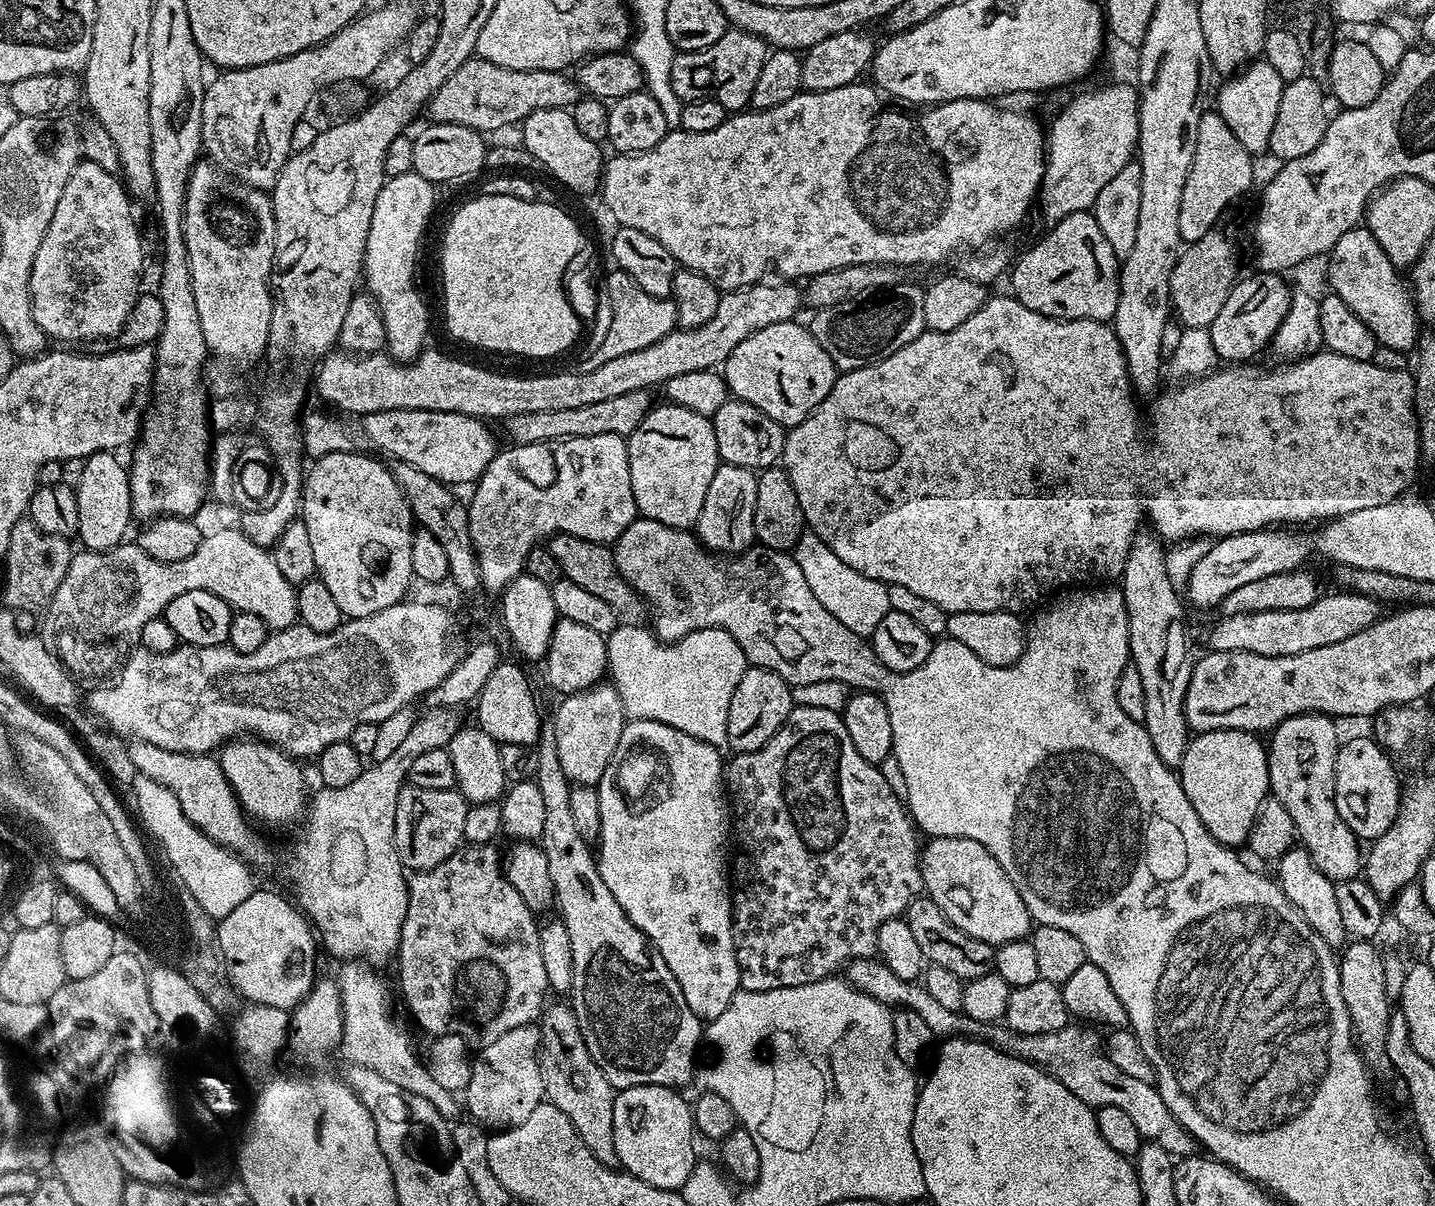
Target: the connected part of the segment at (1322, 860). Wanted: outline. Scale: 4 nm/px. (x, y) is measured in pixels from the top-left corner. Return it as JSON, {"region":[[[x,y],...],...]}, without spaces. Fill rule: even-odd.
{"region":[[[1305,714],[1302,716],[1291,716],[1286,718],[1271,733],[1267,741],[1268,750],[1268,783],[1270,785],[1271,795],[1282,806],[1286,806],[1286,814],[1296,827],[1296,835],[1299,843],[1310,854],[1314,866],[1326,874],[1334,882],[1343,880],[1355,880],[1362,872],[1362,847],[1361,841],[1342,822],[1342,818],[1336,809],[1336,749],[1338,739],[1336,740],[1337,721],[1331,716],[1321,716],[1319,714]]]}

